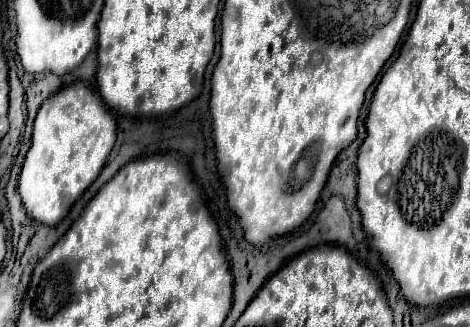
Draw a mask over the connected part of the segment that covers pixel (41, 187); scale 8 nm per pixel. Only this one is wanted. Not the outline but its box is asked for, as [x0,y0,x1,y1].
[18,81,116,225]

